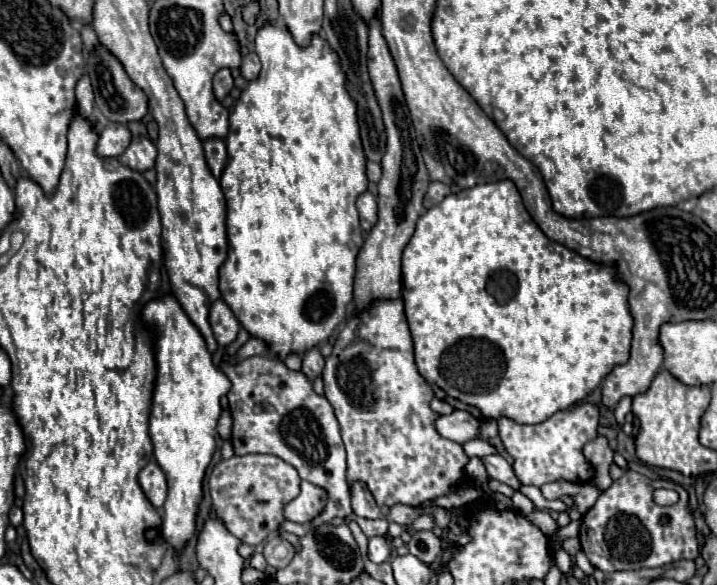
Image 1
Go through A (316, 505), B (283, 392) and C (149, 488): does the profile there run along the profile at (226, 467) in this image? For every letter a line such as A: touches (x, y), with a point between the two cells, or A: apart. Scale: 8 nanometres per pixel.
A: touches (291, 500)
B: touches (277, 457)
C: apart

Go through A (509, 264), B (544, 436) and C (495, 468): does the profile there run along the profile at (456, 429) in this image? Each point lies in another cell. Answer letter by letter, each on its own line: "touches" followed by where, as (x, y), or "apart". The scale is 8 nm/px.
A: touches (469, 413)
B: apart
C: apart

